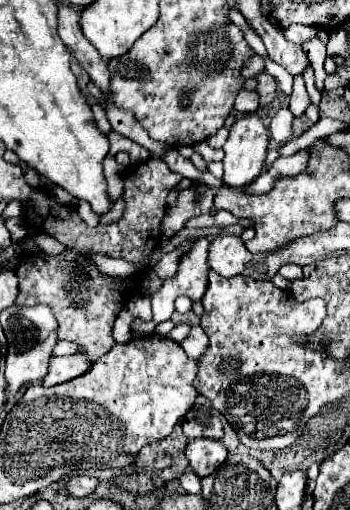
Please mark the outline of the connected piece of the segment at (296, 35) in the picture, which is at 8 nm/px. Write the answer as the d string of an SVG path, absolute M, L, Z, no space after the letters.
M290 25L290 27L282 27L282 35L292 43L304 43L316 37L316 29L308 25Z

